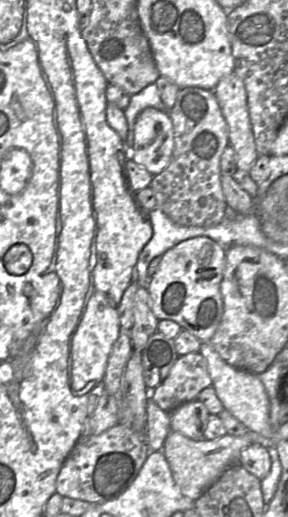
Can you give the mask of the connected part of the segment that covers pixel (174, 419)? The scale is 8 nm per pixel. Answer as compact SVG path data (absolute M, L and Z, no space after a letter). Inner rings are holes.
M198 399L187 402L170 413L171 431L192 440L203 439L210 413Z

